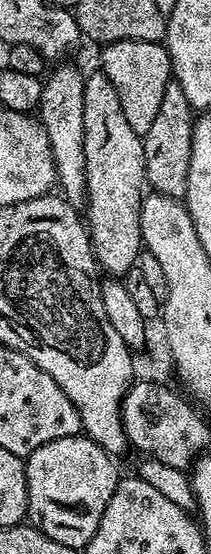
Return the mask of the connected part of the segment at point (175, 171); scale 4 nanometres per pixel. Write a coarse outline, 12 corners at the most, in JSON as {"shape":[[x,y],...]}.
{"shape":[[168,82],[144,142],[153,190],[183,198],[194,110]]}

